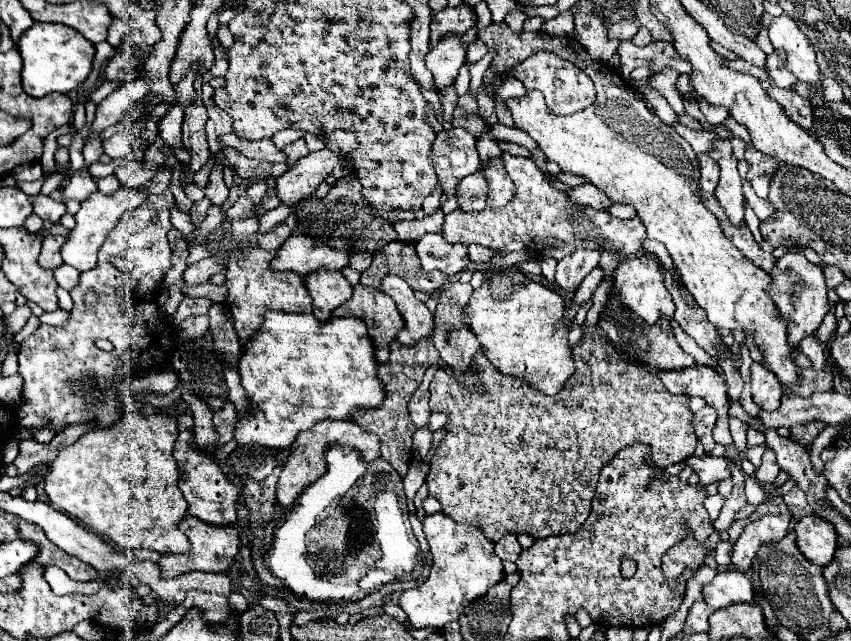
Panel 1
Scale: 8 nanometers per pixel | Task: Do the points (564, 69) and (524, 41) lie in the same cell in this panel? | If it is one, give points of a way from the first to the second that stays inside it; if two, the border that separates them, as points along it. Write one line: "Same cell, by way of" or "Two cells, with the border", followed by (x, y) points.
Two cells, with the border (511, 76), (512, 70), (518, 62), (523, 62), (532, 54), (537, 54), (541, 51), (553, 52), (555, 55), (572, 62)

